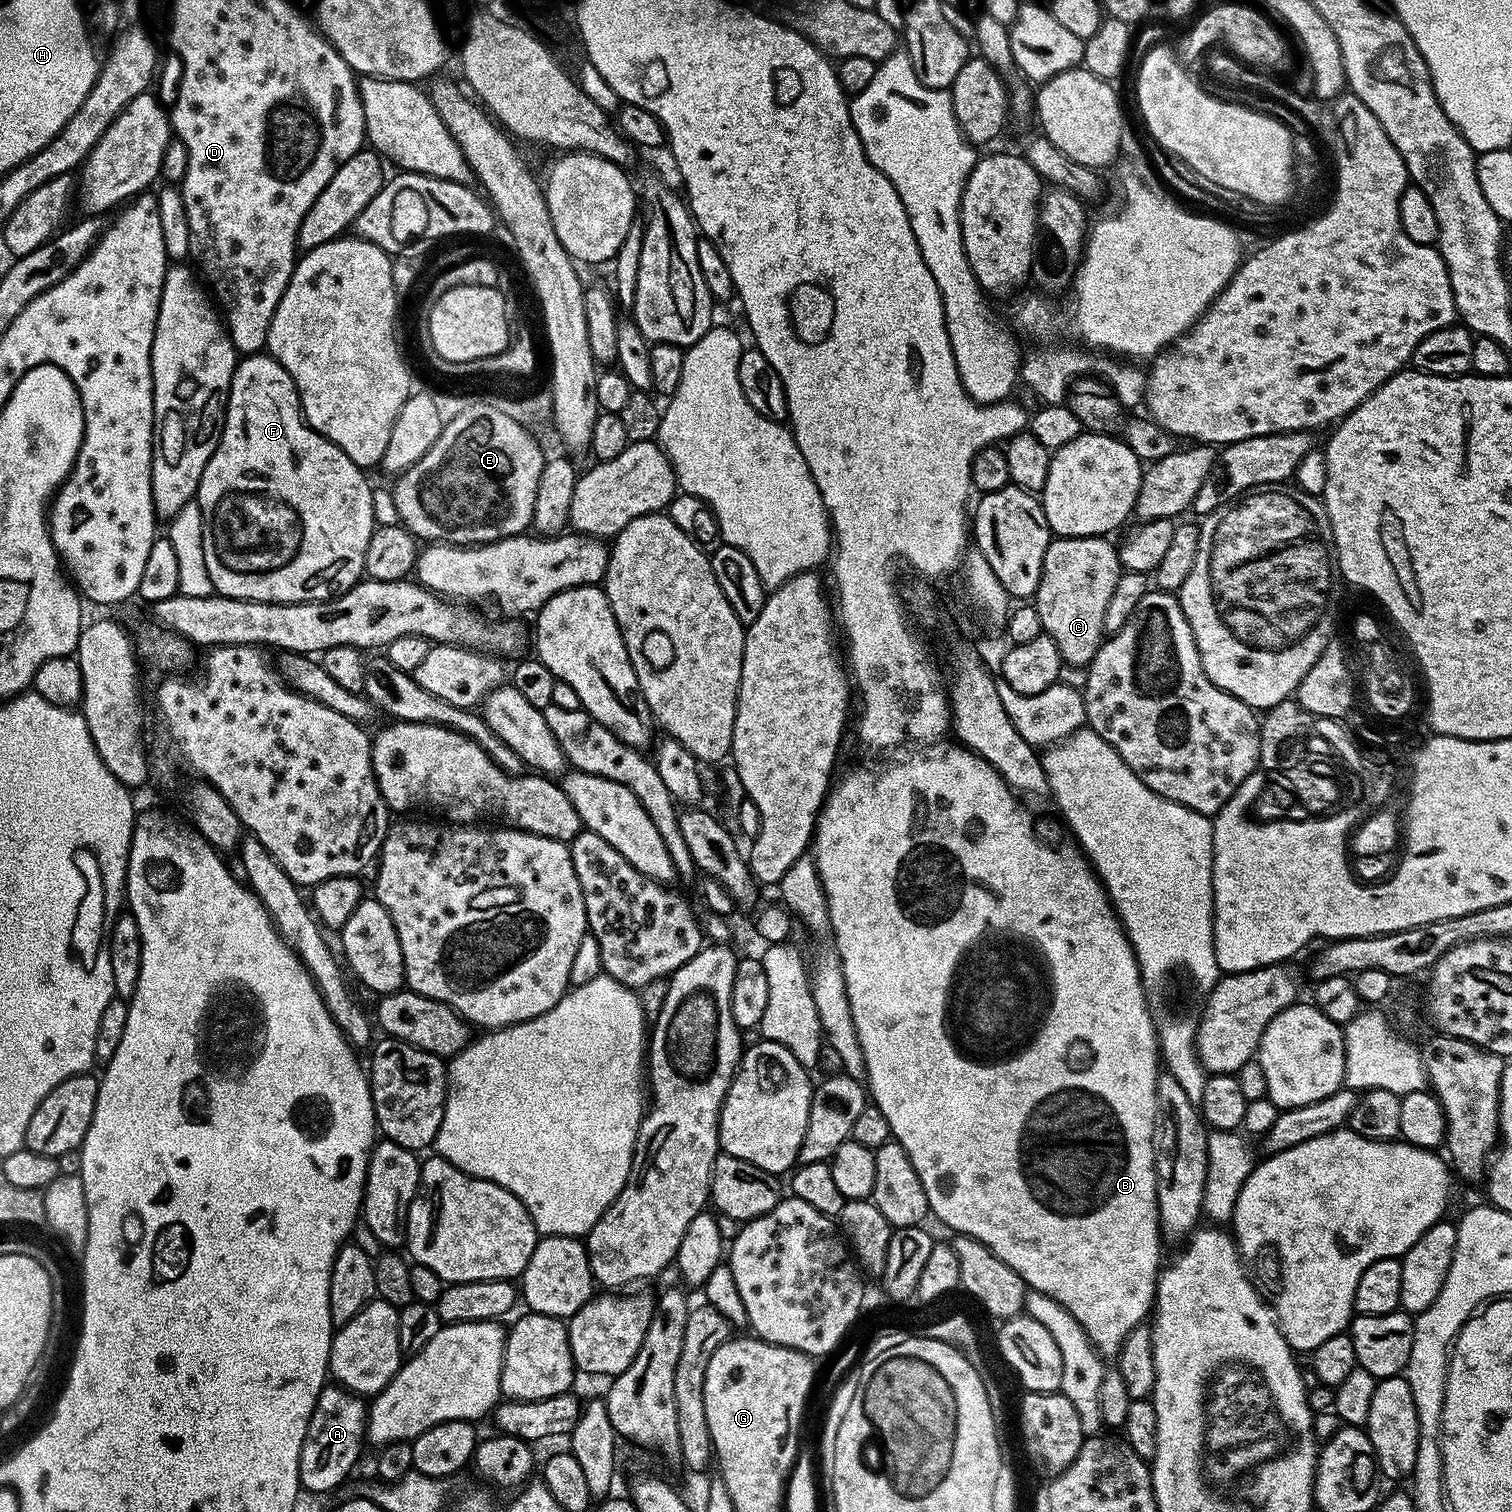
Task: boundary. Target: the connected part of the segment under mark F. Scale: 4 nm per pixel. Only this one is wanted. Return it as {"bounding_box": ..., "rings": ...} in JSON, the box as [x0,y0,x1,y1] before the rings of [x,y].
{"bounding_box":[199,354,376,604],"rings":[[[257,354],[241,359],[236,365],[232,387],[226,396],[226,415],[222,420],[220,445],[202,474],[199,503],[204,503],[203,515],[210,523],[204,530],[204,549],[206,550],[206,570],[210,570],[213,589],[226,599],[244,600],[246,603],[266,604],[306,604],[326,601],[355,589],[366,576],[366,554],[370,550],[372,535],[376,532],[376,500],[368,485],[365,469],[359,468],[340,448],[335,448],[329,440],[319,436],[309,428],[300,407],[300,394],[296,391],[290,374],[273,356]]]}

